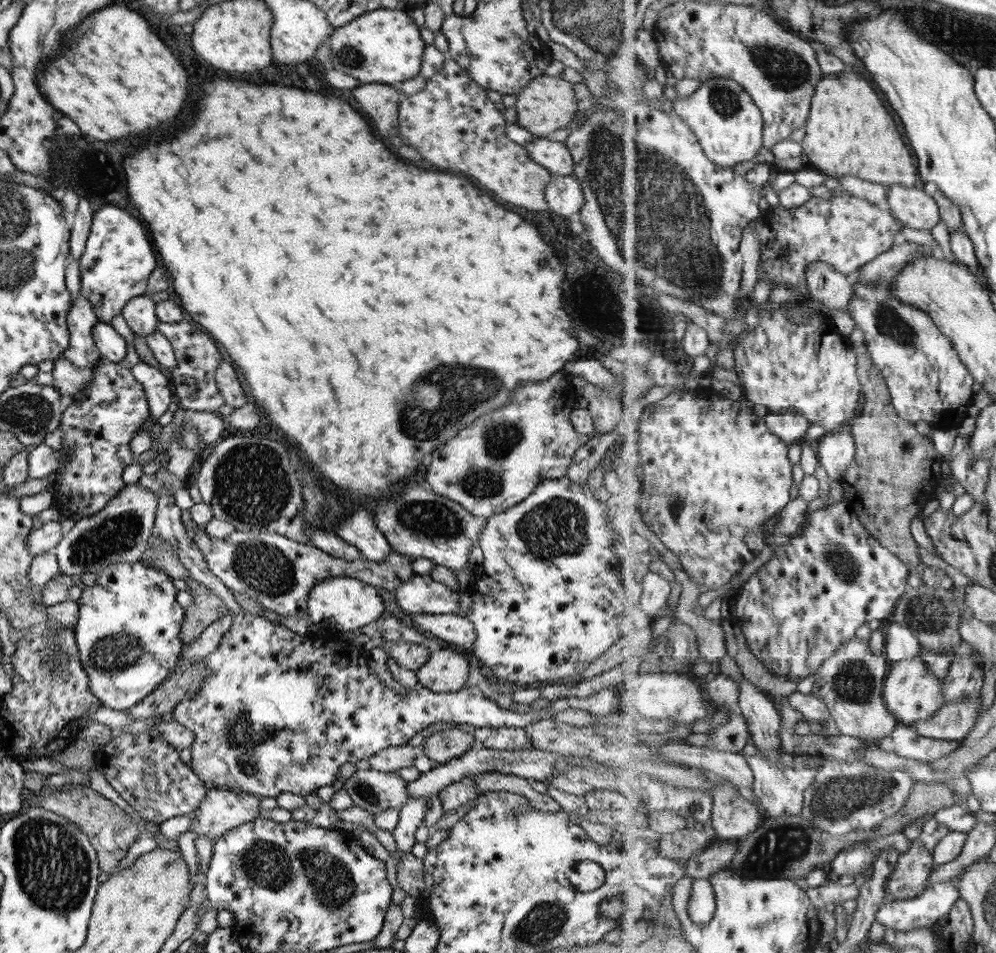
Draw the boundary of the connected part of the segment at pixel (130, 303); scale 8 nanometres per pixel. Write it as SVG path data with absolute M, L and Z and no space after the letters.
M148 294L133 297L125 302L121 314L132 333L144 337L156 331L155 303Z

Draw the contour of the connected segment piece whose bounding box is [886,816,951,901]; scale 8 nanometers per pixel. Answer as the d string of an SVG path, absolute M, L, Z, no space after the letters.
M929 817L921 836L905 853L900 854L894 873L888 878L886 889L889 900L904 901L923 894L936 866L936 846L950 832L949 826L941 824L937 818Z

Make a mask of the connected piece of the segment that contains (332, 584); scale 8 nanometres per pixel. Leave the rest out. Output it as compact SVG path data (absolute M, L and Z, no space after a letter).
M330 576L313 586L307 595L306 610L310 624L334 631L349 632L369 622L380 620L384 611L383 602L377 590L353 577Z

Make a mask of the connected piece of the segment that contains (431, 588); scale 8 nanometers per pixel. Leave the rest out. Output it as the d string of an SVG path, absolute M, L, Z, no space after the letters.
M427 574L412 575L393 592L397 605L408 614L458 614L459 611L456 592L451 592Z

